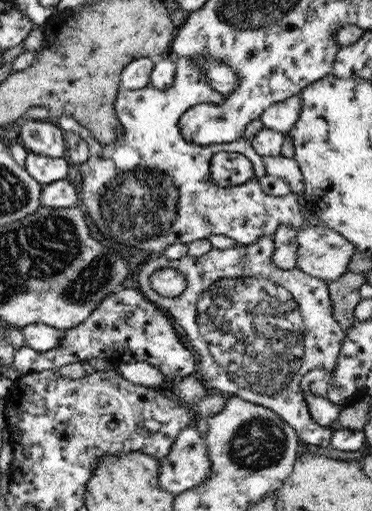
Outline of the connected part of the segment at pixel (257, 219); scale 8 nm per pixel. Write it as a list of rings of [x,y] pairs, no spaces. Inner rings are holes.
[[[182,55],[177,58],[176,77],[172,87],[156,89],[144,87],[140,90],[118,90],[115,110],[118,120],[125,129],[123,136],[116,143],[97,146],[87,129],[84,129],[73,118],[64,116],[58,122],[59,128],[65,133],[81,137],[89,148],[89,158],[80,165],[83,180],[79,191],[82,194],[86,215],[91,216],[100,233],[106,237],[115,238],[120,245],[134,247],[145,252],[163,253],[172,244],[188,245],[194,240],[201,240],[214,235],[221,235],[234,240],[239,245],[250,245],[262,236],[272,236],[280,225],[302,228],[306,200],[303,195],[291,194],[291,197],[276,197],[266,194],[260,186],[261,179],[267,174],[263,158],[254,150],[250,141],[244,138],[235,143],[198,145],[187,142],[181,134],[178,122],[180,118],[193,107],[203,107],[207,104],[221,105],[224,96],[212,88],[204,71],[200,69],[201,56]],[[218,152],[236,152],[244,154],[253,165],[255,178],[245,187],[222,188],[213,182],[210,173],[210,160]]]

